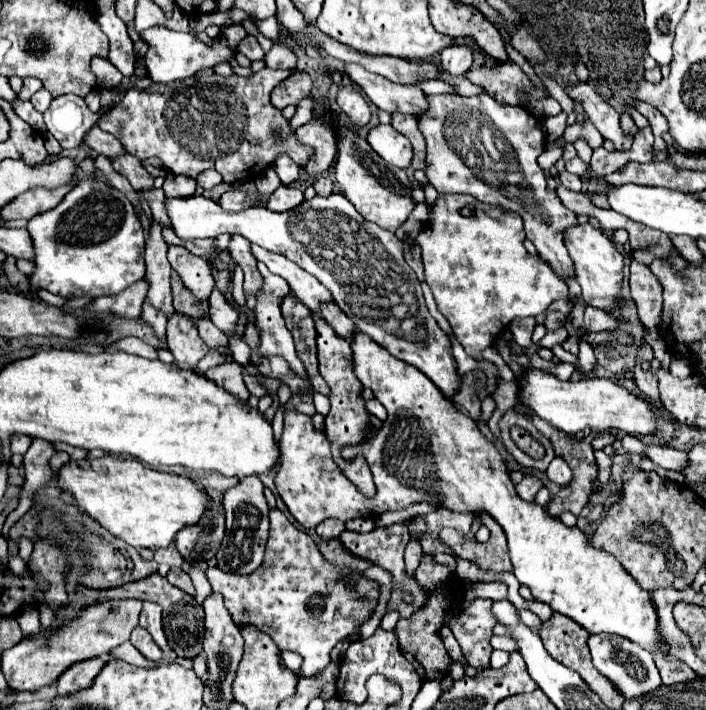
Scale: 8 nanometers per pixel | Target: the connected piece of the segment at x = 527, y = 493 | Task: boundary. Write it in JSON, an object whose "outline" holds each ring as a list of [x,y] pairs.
{"outline":[[[527,475],[527,477],[523,477],[523,481],[517,485],[517,493],[519,493],[519,497],[523,497],[525,501],[533,501],[533,499],[535,499],[535,493],[539,491],[541,485],[543,485],[543,483],[541,483],[539,477]]]}

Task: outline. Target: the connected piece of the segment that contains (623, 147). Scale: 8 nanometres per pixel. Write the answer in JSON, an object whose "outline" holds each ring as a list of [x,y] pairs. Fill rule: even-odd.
{"outline":[[[589,83],[569,85],[567,95],[583,103],[587,117],[595,123],[595,127],[603,133],[605,139],[613,141],[617,151],[627,151],[633,145],[633,135],[625,133],[621,127],[621,113],[615,111],[605,99],[597,95],[597,91]]]}

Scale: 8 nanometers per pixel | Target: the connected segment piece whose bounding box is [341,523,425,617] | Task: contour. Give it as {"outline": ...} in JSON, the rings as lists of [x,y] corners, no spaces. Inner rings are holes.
{"outline":[[[397,523],[397,525],[391,525],[391,527],[377,527],[377,529],[369,531],[369,533],[355,533],[355,531],[343,531],[341,533],[341,541],[349,551],[353,551],[355,555],[365,557],[365,559],[373,561],[375,565],[381,565],[381,567],[385,567],[387,571],[393,573],[395,589],[391,593],[387,609],[399,609],[401,617],[411,617],[413,611],[417,609],[417,605],[425,603],[425,591],[415,583],[415,579],[407,577],[405,571],[403,571],[403,551],[405,551],[405,545],[407,545],[409,539],[411,539],[411,535],[407,531],[407,525],[403,525],[403,523]],[[403,593],[409,593],[413,597],[413,601],[405,603]]]}

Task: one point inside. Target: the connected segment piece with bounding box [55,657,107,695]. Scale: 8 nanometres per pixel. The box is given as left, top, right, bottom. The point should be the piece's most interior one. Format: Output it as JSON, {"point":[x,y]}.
{"point":[78,676]}

